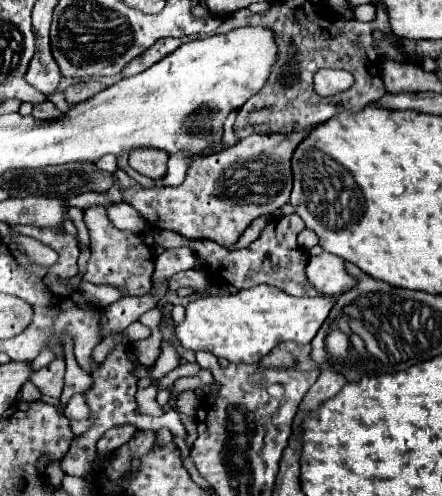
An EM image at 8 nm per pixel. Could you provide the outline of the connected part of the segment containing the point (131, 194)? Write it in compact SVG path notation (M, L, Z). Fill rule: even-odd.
M310 130L294 134L250 134L220 154L212 154L212 158L196 158L188 170L188 178L180 186L142 188L140 184L132 184L122 192L122 202L134 206L156 230L172 230L188 240L212 240L220 246L230 246L252 220L274 214L290 200L290 160Z

